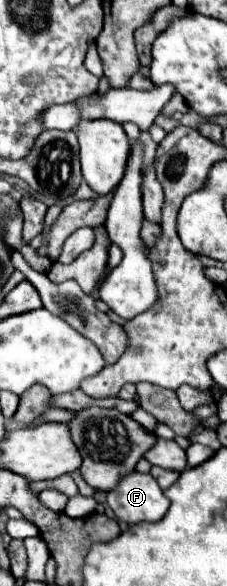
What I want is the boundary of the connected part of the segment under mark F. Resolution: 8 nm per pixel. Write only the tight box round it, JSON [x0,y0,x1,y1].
[107,471,169,525]

